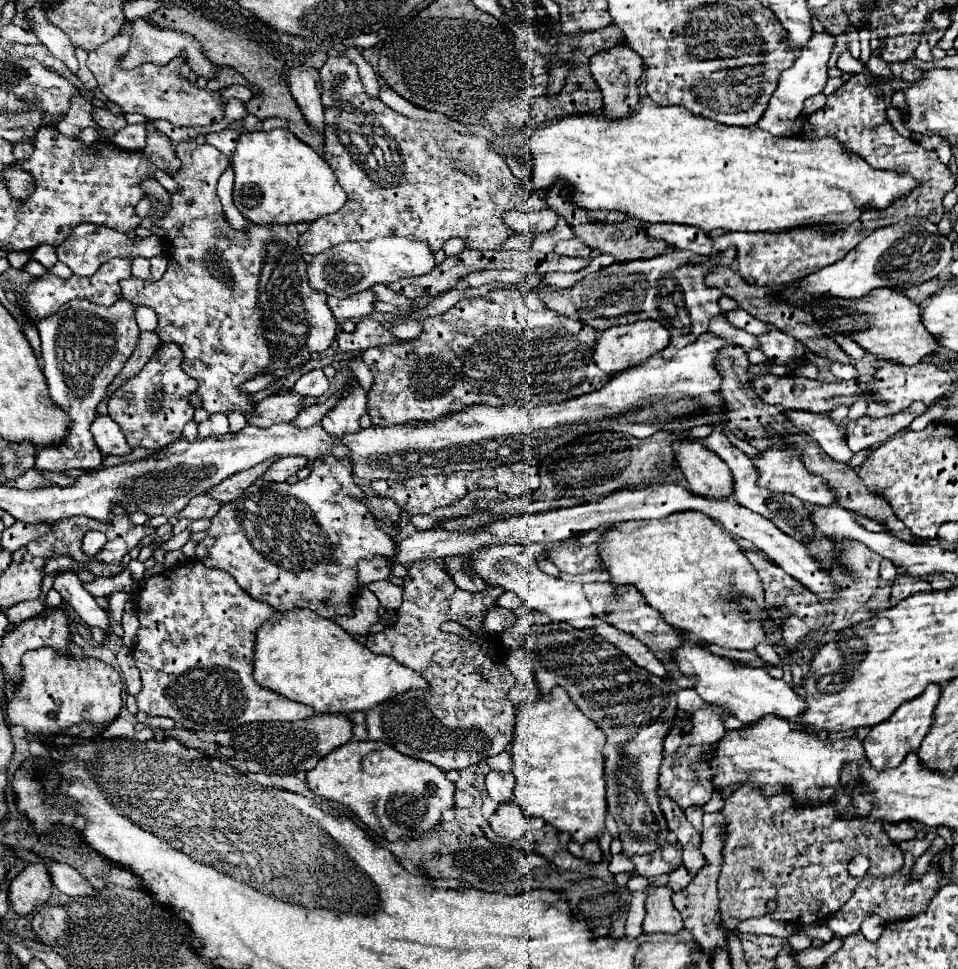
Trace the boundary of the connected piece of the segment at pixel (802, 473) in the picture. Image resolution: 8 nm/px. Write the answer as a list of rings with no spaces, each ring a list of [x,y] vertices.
[[[775,444],[769,452],[761,452],[761,456],[755,462],[755,468],[759,470],[759,486],[771,490],[771,492],[785,492],[791,496],[797,496],[805,504],[817,504],[817,506],[831,506],[837,504],[835,492],[825,486],[823,478],[813,476],[805,470],[805,466],[795,458],[793,450],[783,450],[783,446]]]

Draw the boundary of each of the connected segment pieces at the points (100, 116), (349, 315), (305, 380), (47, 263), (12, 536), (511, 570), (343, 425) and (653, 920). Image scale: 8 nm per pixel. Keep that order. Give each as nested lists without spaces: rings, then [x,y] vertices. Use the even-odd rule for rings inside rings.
[[[95,108],[93,110],[93,120],[103,129],[113,129],[115,131],[124,128],[127,121],[124,116],[115,116],[109,110]]]
[[[365,290],[363,294],[355,294],[345,300],[329,298],[327,302],[337,320],[359,320],[373,312],[375,300],[377,300],[377,294],[373,290]]]
[[[311,370],[307,374],[303,374],[297,384],[295,384],[295,392],[303,394],[303,396],[313,396],[313,398],[319,398],[327,392],[329,388],[329,380],[327,376],[323,374],[323,370]]]
[[[49,245],[39,246],[39,248],[34,250],[32,253],[32,258],[40,262],[47,270],[51,270],[57,262],[55,258],[55,248]]]
[[[15,522],[11,528],[3,532],[1,546],[7,548],[9,552],[15,552],[19,546],[29,544],[31,540],[47,534],[51,530],[49,522],[39,522],[39,524],[27,524],[27,522]]]
[[[503,544],[503,546],[491,546],[487,550],[479,550],[471,554],[469,558],[475,560],[473,570],[485,580],[485,572],[493,574],[495,584],[503,586],[505,590],[511,590],[519,594],[519,598],[525,602],[529,610],[543,612],[551,618],[551,622],[567,622],[573,624],[577,630],[591,630],[599,624],[595,622],[595,612],[591,608],[582,585],[565,580],[557,580],[553,576],[547,576],[539,570],[537,562],[545,556],[543,544]]]
[[[355,384],[351,394],[343,400],[339,400],[339,404],[323,418],[321,426],[325,432],[329,432],[333,438],[343,438],[345,434],[357,432],[359,430],[359,418],[367,408],[367,392]]]
[[[647,886],[647,900],[645,900],[645,920],[643,920],[643,932],[665,932],[665,934],[677,934],[683,928],[681,914],[675,910],[671,896],[673,890],[669,886]]]

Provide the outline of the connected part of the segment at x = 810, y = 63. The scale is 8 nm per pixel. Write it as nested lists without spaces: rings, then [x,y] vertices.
[[[827,30],[821,32],[821,34],[813,34],[809,38],[809,42],[799,50],[799,56],[797,56],[795,64],[781,74],[779,86],[777,86],[775,94],[771,96],[767,114],[757,123],[760,129],[768,131],[774,136],[785,136],[789,132],[789,128],[793,126],[793,122],[801,114],[803,102],[809,96],[815,96],[815,94],[823,92],[823,88],[827,84],[827,62],[829,62],[829,56],[833,52],[833,46],[835,46],[835,38]]]

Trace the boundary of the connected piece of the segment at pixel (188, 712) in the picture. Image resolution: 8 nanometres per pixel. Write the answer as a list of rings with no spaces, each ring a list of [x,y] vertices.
[[[187,560],[181,566],[175,568],[165,568],[159,576],[153,576],[149,580],[145,580],[145,584],[139,588],[137,592],[137,614],[139,614],[139,634],[137,634],[137,642],[133,646],[133,660],[141,672],[141,682],[143,682],[143,690],[137,694],[137,706],[141,712],[147,712],[149,716],[167,716],[171,720],[177,722],[179,728],[187,728],[187,730],[195,730],[195,732],[225,732],[225,730],[233,730],[237,726],[243,724],[251,724],[251,722],[263,722],[263,720],[303,720],[303,718],[311,718],[315,712],[309,710],[309,706],[303,704],[295,704],[287,698],[283,698],[281,694],[275,694],[267,688],[261,688],[257,682],[253,682],[253,644],[255,644],[255,632],[257,628],[271,618],[271,614],[275,614],[275,610],[271,610],[271,606],[265,606],[265,602],[255,602],[251,600],[249,594],[243,594],[243,590],[239,588],[239,584],[229,576],[223,574],[221,570],[207,570],[199,560]]]

